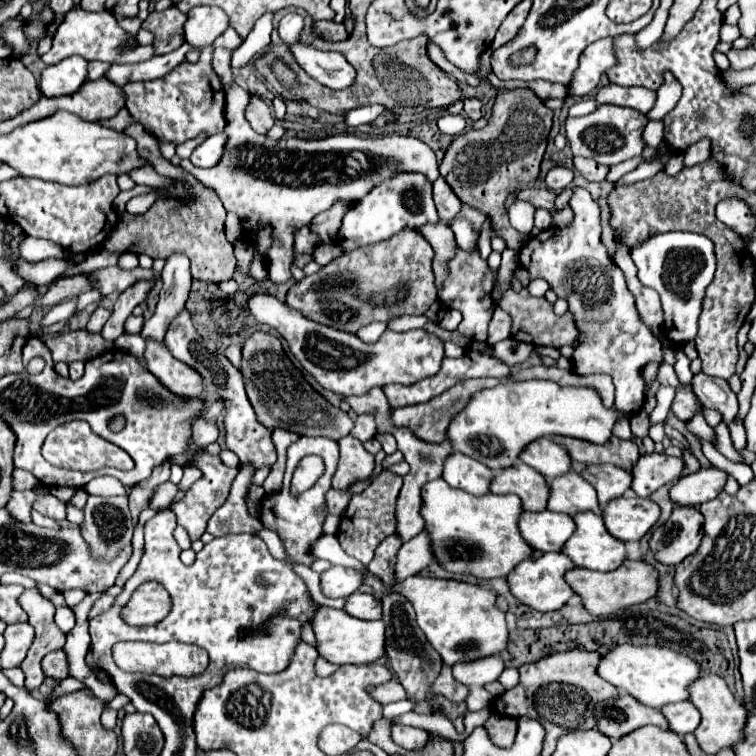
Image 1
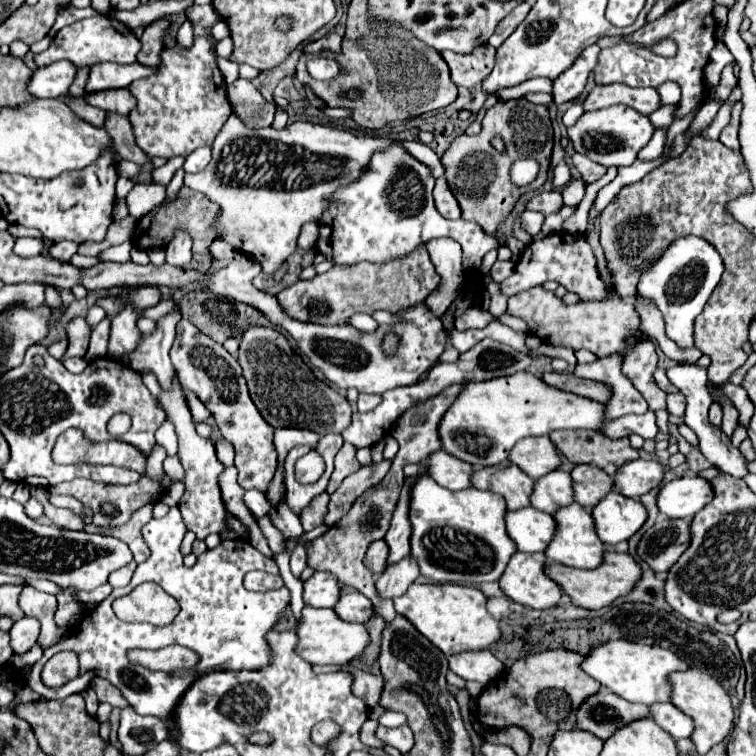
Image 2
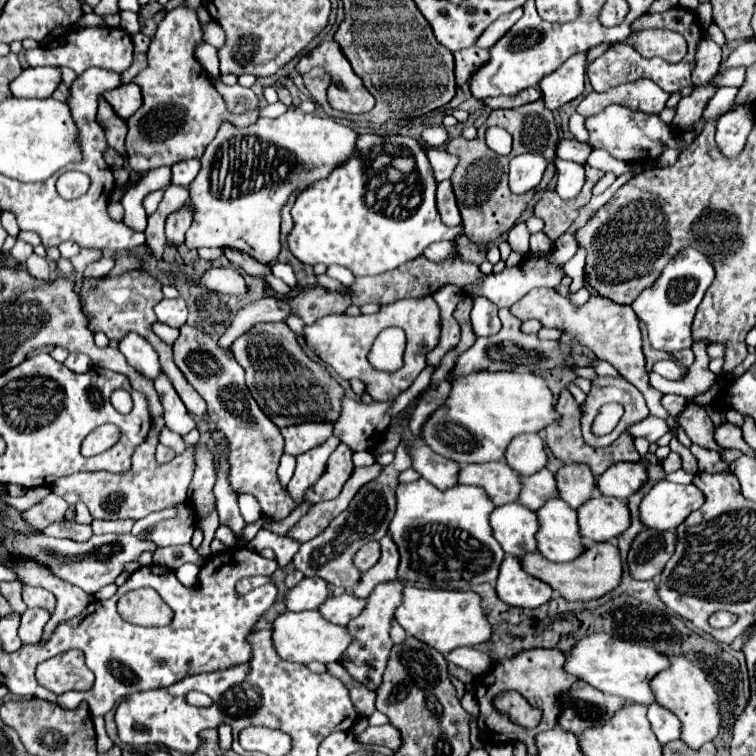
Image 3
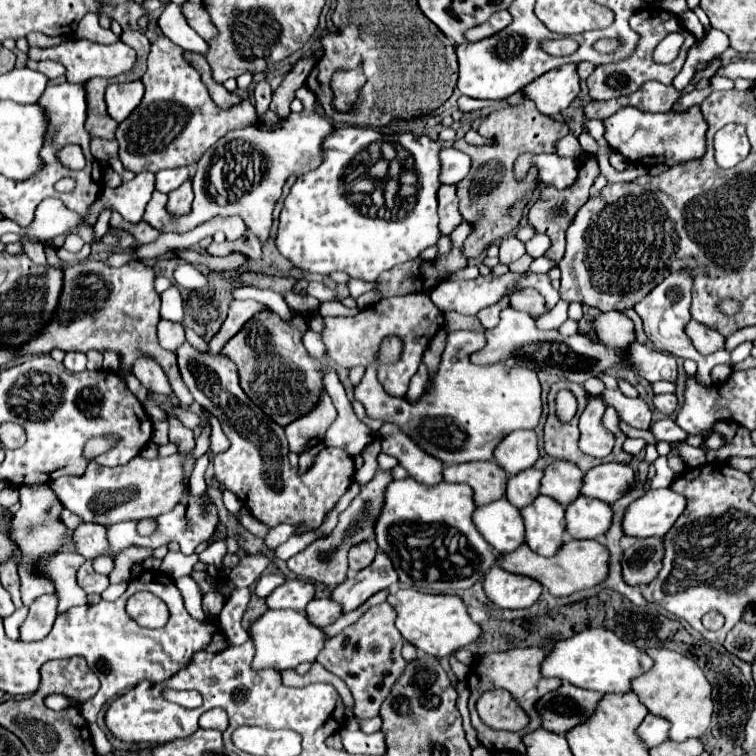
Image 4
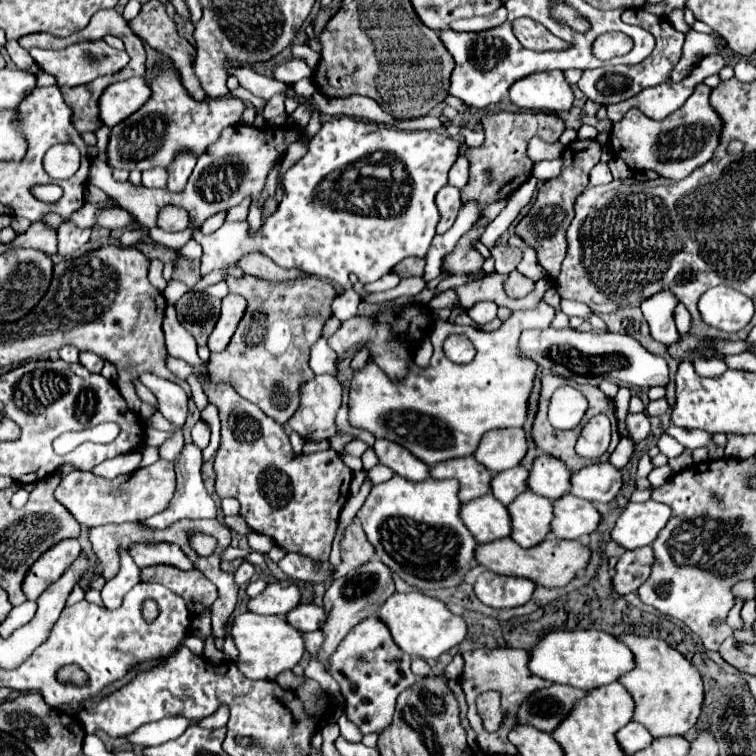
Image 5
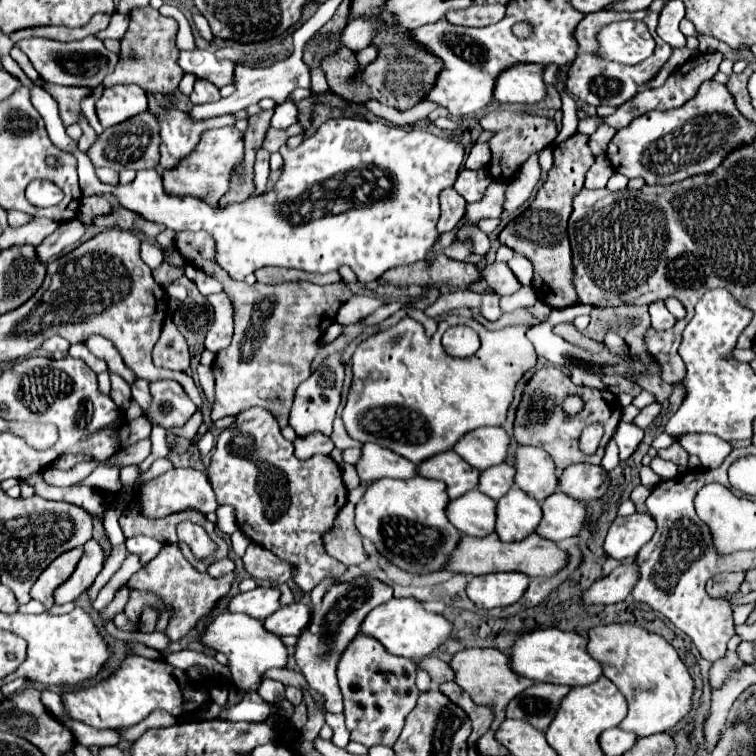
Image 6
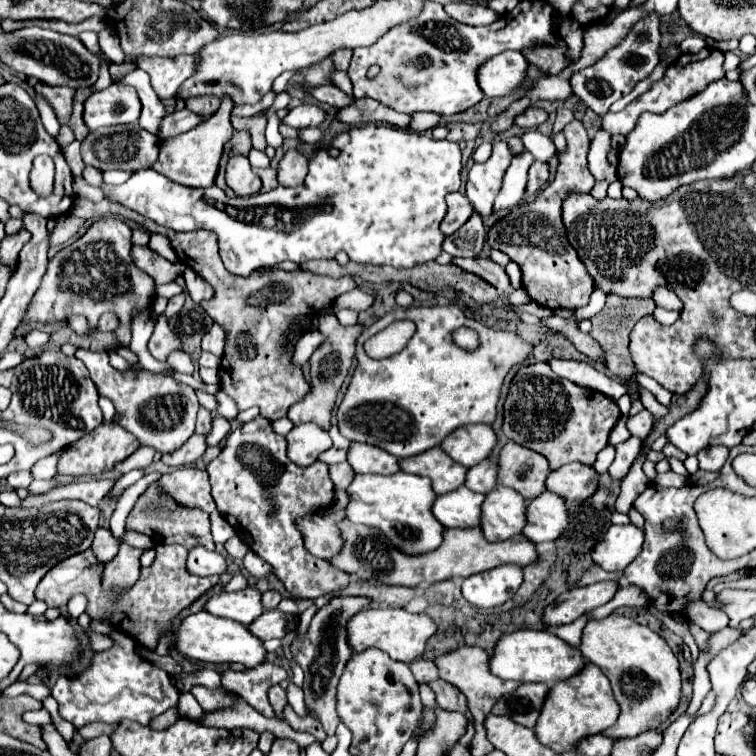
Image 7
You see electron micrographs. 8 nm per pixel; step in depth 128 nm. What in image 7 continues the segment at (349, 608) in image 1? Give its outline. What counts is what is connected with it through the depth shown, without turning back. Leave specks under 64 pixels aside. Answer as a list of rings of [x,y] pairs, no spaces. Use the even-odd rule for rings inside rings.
[[[268,610],[262,616],[258,616],[252,624],[248,624],[248,630],[264,642],[270,638],[284,638],[290,630],[290,622],[284,618],[280,610]]]

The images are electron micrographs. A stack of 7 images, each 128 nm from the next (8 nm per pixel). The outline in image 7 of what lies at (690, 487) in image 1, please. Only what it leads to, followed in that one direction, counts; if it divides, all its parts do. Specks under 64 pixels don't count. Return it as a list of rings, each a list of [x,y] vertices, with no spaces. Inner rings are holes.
[[[632,524],[610,526],[592,550],[592,562],[606,572],[624,572],[640,554],[644,532]]]

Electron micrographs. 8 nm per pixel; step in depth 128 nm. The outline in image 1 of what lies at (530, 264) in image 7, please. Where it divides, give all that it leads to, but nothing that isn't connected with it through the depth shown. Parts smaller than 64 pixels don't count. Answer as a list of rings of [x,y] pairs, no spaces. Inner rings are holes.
[[[582,156],[573,158],[574,168],[588,181],[600,182],[606,178],[608,174],[608,166],[602,166],[602,164],[596,164],[594,160],[588,160]],[[526,187],[518,191],[517,198],[522,201],[530,202],[534,208],[546,208],[554,210],[557,194],[546,188]]]

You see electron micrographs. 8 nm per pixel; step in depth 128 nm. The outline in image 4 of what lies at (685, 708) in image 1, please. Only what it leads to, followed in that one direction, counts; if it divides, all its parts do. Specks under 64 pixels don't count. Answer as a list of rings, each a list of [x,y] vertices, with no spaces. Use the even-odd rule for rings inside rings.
[[[648,714],[642,724],[638,726],[636,734],[640,736],[640,740],[644,740],[644,744],[648,748],[654,748],[658,744],[662,744],[664,740],[668,740],[668,722],[666,720],[660,720],[652,714]]]

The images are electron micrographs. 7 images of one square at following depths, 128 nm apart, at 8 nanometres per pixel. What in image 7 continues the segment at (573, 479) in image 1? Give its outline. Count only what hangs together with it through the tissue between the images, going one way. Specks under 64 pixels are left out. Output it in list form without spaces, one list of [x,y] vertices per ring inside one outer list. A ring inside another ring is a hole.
[[[482,460],[480,464],[474,464],[472,468],[468,468],[464,486],[480,494],[490,492],[496,486],[496,464],[490,460]]]

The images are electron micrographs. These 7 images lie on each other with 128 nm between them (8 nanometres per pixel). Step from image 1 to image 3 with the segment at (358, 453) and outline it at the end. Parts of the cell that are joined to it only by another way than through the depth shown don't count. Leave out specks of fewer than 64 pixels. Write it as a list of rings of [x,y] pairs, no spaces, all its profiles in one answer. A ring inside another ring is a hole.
[[[340,444],[328,458],[324,476],[318,478],[316,484],[312,484],[310,492],[304,494],[304,502],[316,504],[322,500],[334,500],[338,498],[342,486],[346,484],[346,480],[350,478],[354,470],[352,464],[352,450],[346,444]]]

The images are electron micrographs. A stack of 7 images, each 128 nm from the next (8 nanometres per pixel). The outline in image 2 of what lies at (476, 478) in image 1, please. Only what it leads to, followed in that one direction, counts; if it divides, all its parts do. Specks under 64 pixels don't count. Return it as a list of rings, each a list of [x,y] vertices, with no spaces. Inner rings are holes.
[[[436,450],[432,452],[432,456],[428,456],[426,470],[428,476],[432,476],[440,486],[448,490],[464,490],[472,486],[470,474],[474,472],[474,468],[468,462],[462,462],[444,450]]]

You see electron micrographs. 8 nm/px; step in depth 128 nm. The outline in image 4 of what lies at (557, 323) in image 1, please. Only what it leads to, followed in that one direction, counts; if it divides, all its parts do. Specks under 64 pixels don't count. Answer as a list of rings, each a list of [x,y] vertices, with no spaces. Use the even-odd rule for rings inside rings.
[[[524,288],[524,290],[518,290],[516,294],[512,294],[510,306],[516,308],[516,310],[522,310],[522,312],[528,312],[532,316],[540,316],[540,314],[546,312],[544,298],[534,288]],[[604,312],[594,320],[594,330],[604,344],[622,352],[634,340],[634,324],[622,312]]]

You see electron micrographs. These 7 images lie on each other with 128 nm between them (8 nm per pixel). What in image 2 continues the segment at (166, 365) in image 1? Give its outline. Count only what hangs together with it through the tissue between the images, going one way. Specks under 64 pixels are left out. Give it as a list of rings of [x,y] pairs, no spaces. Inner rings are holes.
[[[174,380],[174,390],[172,392],[162,392],[162,404],[166,408],[166,414],[170,416],[170,420],[176,426],[176,434],[178,434],[178,456],[180,462],[186,470],[184,476],[184,486],[186,492],[180,498],[180,512],[184,516],[184,524],[188,526],[190,532],[196,534],[197,539],[205,540],[210,534],[222,534],[226,530],[226,510],[220,498],[220,488],[218,488],[218,474],[224,470],[224,466],[218,462],[216,452],[214,452],[214,442],[210,438],[200,438],[194,430],[194,420],[190,416],[188,404],[184,400],[184,390],[180,388],[180,384]]]

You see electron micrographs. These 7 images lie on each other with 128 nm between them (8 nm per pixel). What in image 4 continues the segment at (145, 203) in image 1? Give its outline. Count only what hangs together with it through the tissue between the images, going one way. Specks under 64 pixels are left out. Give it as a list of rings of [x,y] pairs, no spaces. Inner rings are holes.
[[[312,94],[300,96],[300,100],[304,104],[304,110],[280,120],[278,128],[270,130],[264,124],[258,124],[258,126],[248,126],[244,130],[232,130],[222,140],[216,142],[216,148],[210,148],[200,158],[196,174],[192,178],[194,202],[192,210],[186,216],[182,218],[170,216],[166,210],[168,196],[154,190],[150,202],[146,204],[142,220],[148,222],[158,232],[184,234],[194,230],[198,224],[212,220],[214,216],[238,214],[242,216],[246,226],[260,238],[260,242],[264,242],[270,234],[272,210],[282,194],[286,178],[290,174],[300,176],[316,168],[316,164],[320,164],[322,160],[320,142],[328,132],[334,130],[330,122],[316,112],[316,98]]]

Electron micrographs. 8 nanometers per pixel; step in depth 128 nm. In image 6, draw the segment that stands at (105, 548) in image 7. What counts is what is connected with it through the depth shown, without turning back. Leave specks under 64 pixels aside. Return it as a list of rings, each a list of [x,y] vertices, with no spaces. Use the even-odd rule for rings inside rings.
[[[94,538],[84,544],[84,556],[76,568],[76,572],[62,584],[62,588],[56,588],[56,604],[66,604],[74,602],[100,574],[102,564],[106,560],[106,552],[100,542]]]

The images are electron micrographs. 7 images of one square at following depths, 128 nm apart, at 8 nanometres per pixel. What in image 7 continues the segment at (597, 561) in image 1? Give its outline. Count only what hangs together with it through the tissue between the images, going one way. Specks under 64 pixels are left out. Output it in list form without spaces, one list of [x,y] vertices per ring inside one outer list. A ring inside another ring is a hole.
[[[498,486],[490,490],[482,502],[480,528],[486,540],[498,542],[520,534],[524,526],[526,500],[510,488]]]

